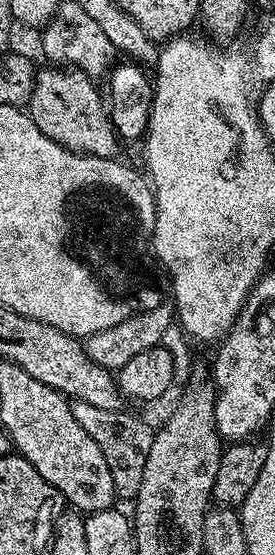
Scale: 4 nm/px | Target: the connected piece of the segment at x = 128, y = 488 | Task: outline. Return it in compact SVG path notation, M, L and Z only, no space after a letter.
M72 400L71 406L78 426L98 442L98 450L102 450L102 458L106 458L106 466L110 468L110 478L114 478L117 497L124 502L135 501L142 482L142 470L146 470L146 454L150 454L153 429L148 429L146 421L131 416L125 410L102 410L98 406L90 406L90 402L85 400Z

